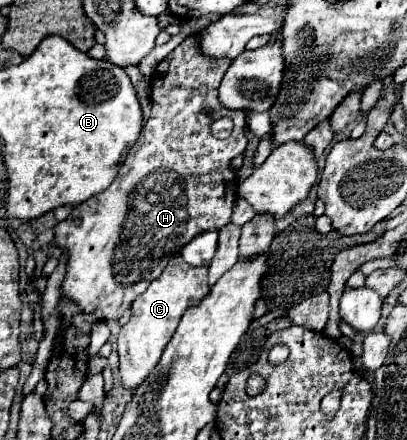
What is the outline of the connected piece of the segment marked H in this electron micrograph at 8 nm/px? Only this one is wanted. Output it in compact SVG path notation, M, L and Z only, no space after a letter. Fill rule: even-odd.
M182 41L152 73L152 115L130 147L112 185L104 193L74 207L68 219L56 223L54 243L62 251L68 251L68 265L60 291L76 303L84 315L120 319L130 309L132 301L160 277L168 261L178 255L186 243L200 233L218 231L222 225L230 223L236 201L236 177L230 171L230 161L246 149L248 139L244 135L246 113L224 109L218 103L218 85L226 69L228 59L208 61L208 57L200 57L188 41ZM224 115L234 121L232 135L228 139L214 139L210 135L210 123Z

